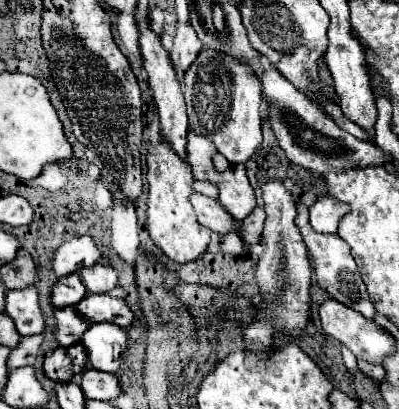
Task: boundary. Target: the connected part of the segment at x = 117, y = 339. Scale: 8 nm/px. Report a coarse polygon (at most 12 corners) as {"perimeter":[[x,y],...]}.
{"perimeter":[[90,325],[82,335],[90,367],[116,373],[130,347],[126,329]]}

